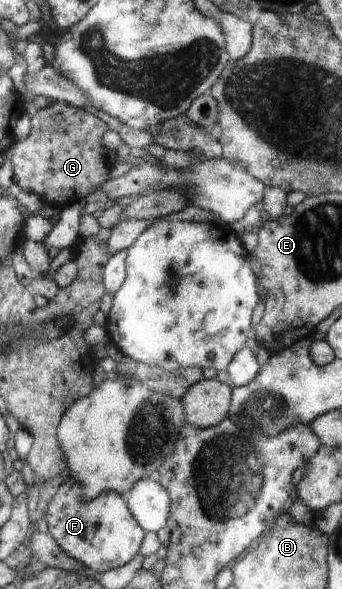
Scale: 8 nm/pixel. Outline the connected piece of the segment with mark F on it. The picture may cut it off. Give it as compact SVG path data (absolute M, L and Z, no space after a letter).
M71 475L59 485L43 517L49 526L48 533L59 548L87 569L98 573L129 563L140 552L146 533L129 512L122 495L101 493L99 497L86 501L83 488Z

